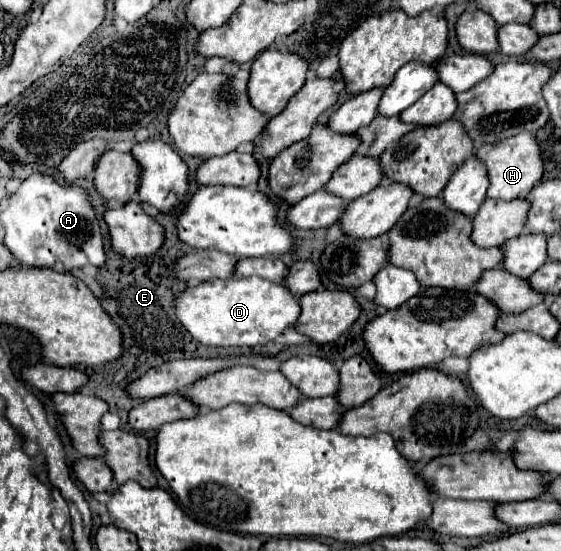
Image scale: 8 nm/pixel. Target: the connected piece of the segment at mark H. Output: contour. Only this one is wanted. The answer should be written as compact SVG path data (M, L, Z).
M520 133L502 141L496 141L494 145L486 145L476 151L476 155L486 163L488 175L490 175L490 189L488 197L512 201L516 197L526 197L542 179L544 163L540 157L540 145L534 133Z

